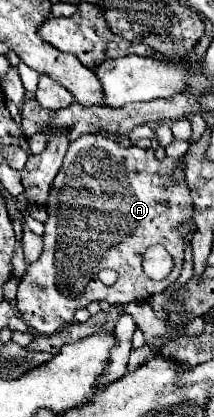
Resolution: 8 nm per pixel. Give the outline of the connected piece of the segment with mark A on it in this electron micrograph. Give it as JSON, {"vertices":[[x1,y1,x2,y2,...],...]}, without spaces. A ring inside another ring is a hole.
{"vertices":[[85,134,69,144,63,166,53,180,47,202,47,222,43,234,43,252,37,262,27,268,27,274,19,282,17,312,39,334,55,334,63,324,73,322,77,308,85,308,89,302,107,300,109,304,129,304,137,300,149,300,153,294,171,286,183,268,183,238,179,236,181,220,193,216,191,192,185,182,185,162,163,158,157,160,151,148,121,148,113,140,101,134],[151,246,163,246,175,260,175,268,169,278,155,282,149,280,141,268,143,254],[111,268,119,274,115,286,107,288,99,280,99,270]]}

